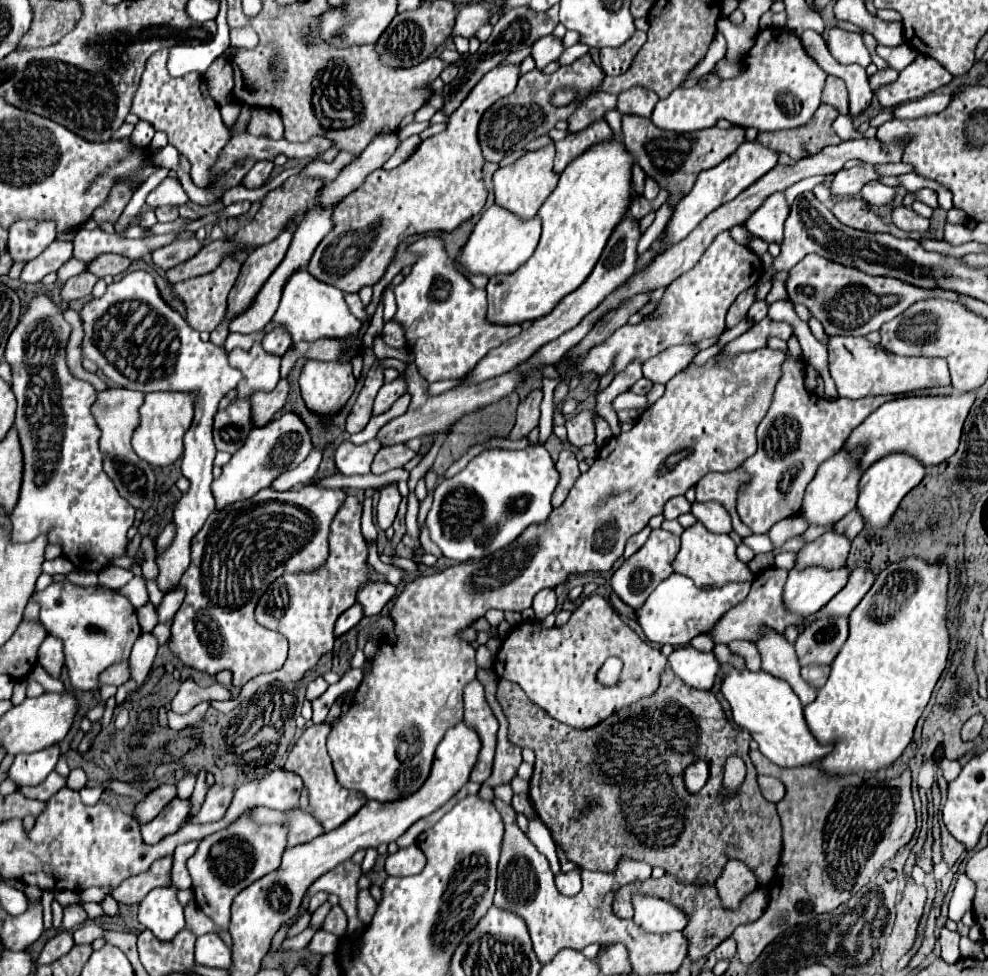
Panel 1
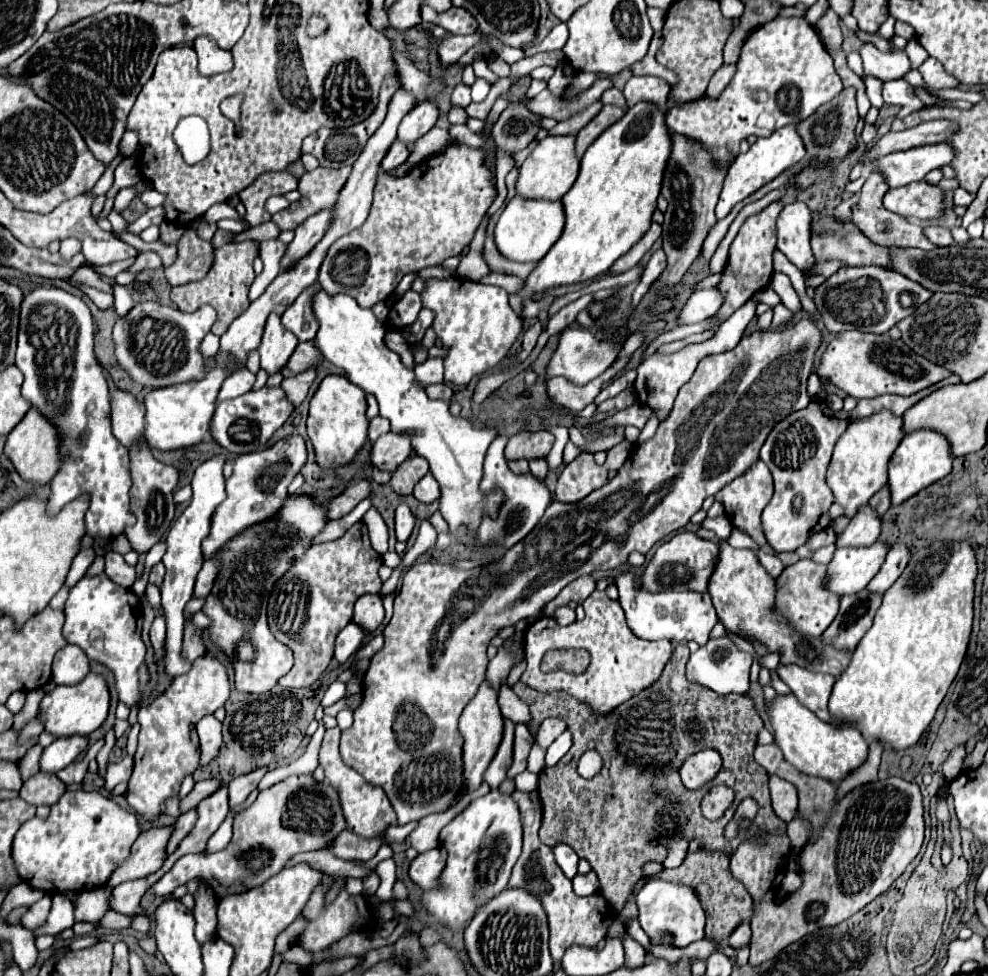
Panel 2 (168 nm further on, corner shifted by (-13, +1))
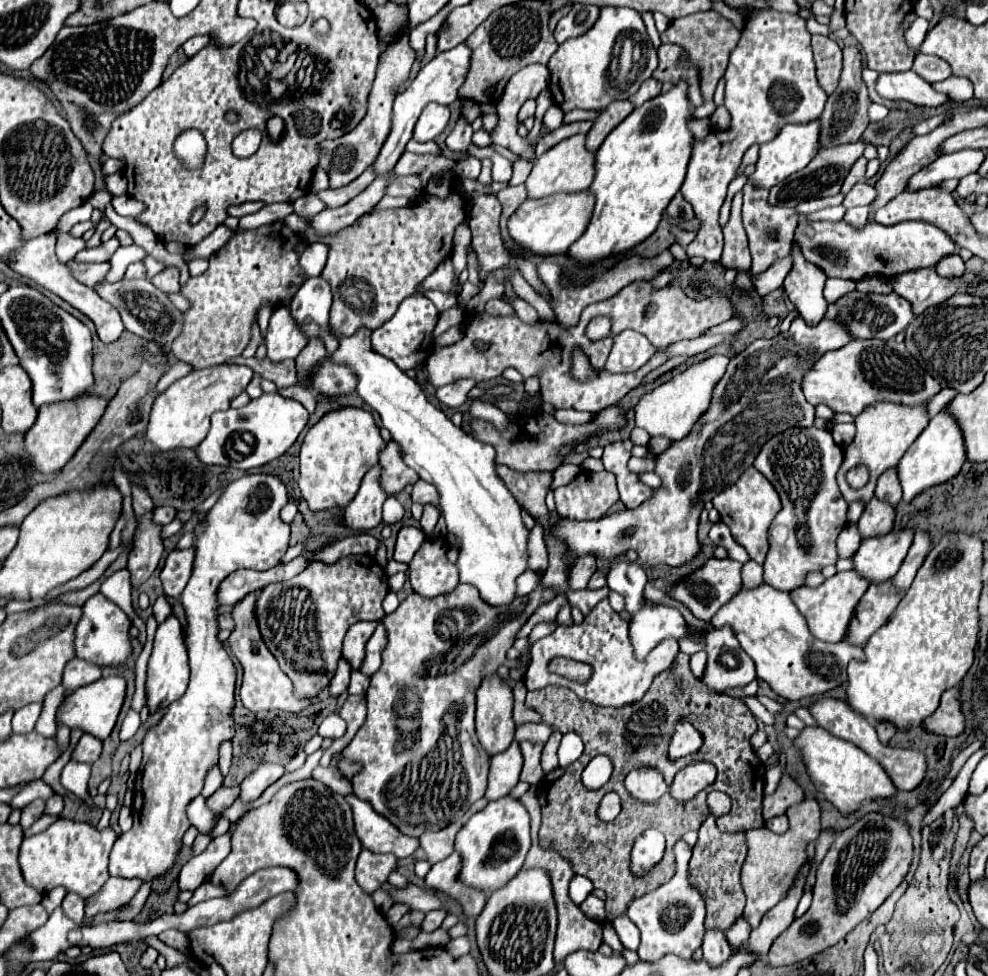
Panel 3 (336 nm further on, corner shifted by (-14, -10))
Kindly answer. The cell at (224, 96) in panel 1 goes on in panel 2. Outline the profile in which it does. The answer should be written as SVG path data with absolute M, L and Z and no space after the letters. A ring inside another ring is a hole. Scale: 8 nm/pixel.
M196 39L194 49L198 53L198 70L202 75L210 76L216 73L228 73L232 69L232 53L220 49L212 39Z

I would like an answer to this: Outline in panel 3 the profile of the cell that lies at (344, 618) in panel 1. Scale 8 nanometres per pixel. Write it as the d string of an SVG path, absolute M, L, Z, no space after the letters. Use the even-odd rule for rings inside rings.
M339 660L337 674L335 674L335 678L331 680L331 684L329 684L329 694L331 694L333 698L339 698L339 696L347 690L347 686L349 686L349 674L351 674L351 666L347 666L347 662Z

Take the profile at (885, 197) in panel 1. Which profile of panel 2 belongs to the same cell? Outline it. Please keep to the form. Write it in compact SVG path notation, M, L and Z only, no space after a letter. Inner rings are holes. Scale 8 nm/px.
M926 181L888 189L884 195L884 207L910 221L932 219L942 211L942 191L936 185L928 185Z

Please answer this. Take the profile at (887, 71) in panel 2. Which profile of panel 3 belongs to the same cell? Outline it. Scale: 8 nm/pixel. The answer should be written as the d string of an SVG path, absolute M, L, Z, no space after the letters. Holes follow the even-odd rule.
M913 70L903 74L881 74L877 80L877 92L883 98L891 100L907 100L917 106L937 108L941 104L951 102L945 94L935 92L929 82L917 76Z

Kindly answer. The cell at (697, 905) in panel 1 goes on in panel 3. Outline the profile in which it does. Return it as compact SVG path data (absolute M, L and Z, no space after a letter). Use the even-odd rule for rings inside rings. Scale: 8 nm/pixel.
M720 791L710 792L707 803L710 807L709 818L699 828L699 840L693 846L693 858L689 864L689 874L691 874L689 880L703 894L707 902L705 928L717 928L725 932L735 922L735 918L743 914L743 908L745 908L745 894L741 888L739 874L747 856L747 838L745 838L745 832L723 834L717 830L717 818L730 810L730 798L727 794Z

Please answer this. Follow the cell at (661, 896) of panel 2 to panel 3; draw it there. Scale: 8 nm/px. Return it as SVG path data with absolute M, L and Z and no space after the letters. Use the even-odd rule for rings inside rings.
M679 840L675 844L675 858L677 858L677 874L657 890L633 898L627 906L627 916L631 922L639 928L641 944L637 948L637 954L641 960L659 960L665 954L675 954L681 958L691 958L697 948L701 948L703 932L705 932L705 898L697 888L689 884L689 858L691 858L691 846L685 840Z

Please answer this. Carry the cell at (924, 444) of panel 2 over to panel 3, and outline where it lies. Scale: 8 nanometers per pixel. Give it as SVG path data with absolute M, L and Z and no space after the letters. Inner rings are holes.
M941 410L937 416L929 420L929 426L923 430L923 434L911 444L911 450L901 458L899 462L899 480L903 486L903 502L911 502L915 494L927 490L927 486L937 486L959 474L963 462L967 460L965 444L963 444L963 432L955 418L947 414L947 410Z

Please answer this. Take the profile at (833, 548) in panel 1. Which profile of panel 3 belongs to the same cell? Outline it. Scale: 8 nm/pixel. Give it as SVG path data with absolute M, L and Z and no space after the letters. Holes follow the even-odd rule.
M873 496L857 526L863 538L873 538L891 532L893 522L895 522L895 508L887 500L879 500Z

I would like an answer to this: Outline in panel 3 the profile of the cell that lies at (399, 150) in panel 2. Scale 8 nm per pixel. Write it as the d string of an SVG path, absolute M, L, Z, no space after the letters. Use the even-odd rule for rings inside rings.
M403 152L403 156L399 158L393 172L401 174L401 176L411 176L411 174L419 176L425 190L429 190L429 194L433 194L437 198L447 198L447 194L451 194L453 182L457 178L455 162L441 154Z

